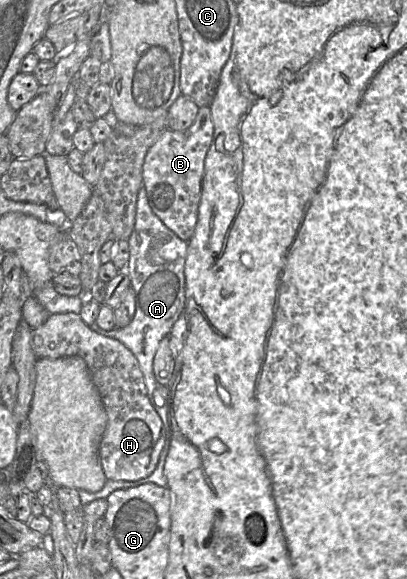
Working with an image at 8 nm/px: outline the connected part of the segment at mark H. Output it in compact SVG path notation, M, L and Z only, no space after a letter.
M73 312L51 314L42 325L33 329L32 348L38 358L57 359L65 356L80 356L87 363L108 418L99 445L99 457L106 478L136 481L151 475L164 446L164 426L149 400L144 376L134 354L120 341L94 332L79 314Z

